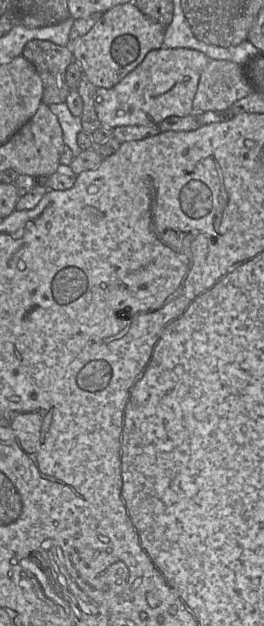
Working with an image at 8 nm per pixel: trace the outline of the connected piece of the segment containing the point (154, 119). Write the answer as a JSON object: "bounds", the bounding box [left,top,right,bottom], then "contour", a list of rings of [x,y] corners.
{"bounds":[94,48,210,126],"contour":[[[159,48],[150,51],[141,64],[110,89],[97,88],[94,108],[101,126],[158,125],[169,117],[185,117],[192,113],[192,104],[201,73],[210,59],[198,50]]]}

